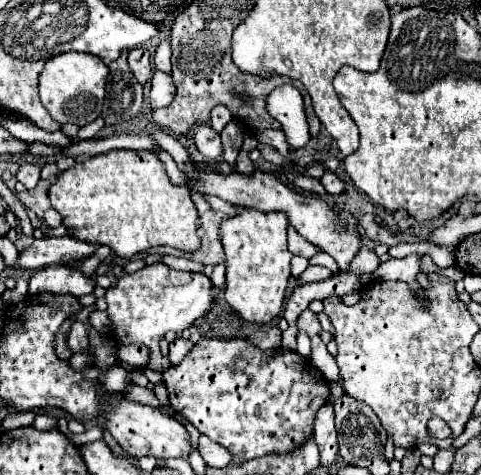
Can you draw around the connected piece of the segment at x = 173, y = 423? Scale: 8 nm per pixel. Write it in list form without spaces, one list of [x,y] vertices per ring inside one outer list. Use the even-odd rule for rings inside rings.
[[[122,399],[118,407],[114,407],[106,413],[106,429],[112,433],[112,437],[118,441],[118,445],[136,459],[140,459],[144,455],[150,455],[156,459],[166,459],[166,457],[188,459],[188,455],[192,451],[192,445],[188,439],[190,435],[186,433],[186,427],[182,423],[178,423],[176,419],[162,415],[158,409],[152,409],[150,405],[130,403],[130,401]]]

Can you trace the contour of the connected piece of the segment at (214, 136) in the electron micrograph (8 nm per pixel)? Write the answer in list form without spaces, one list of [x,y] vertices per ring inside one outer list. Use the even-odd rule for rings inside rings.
[[[200,123],[198,127],[194,127],[194,143],[198,147],[198,151],[210,159],[210,161],[220,161],[222,157],[222,143],[220,143],[220,135],[208,125],[208,123]]]

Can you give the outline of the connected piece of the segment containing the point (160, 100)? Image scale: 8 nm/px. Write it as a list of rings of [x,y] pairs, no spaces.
[[[154,71],[152,75],[152,89],[150,89],[150,105],[156,107],[166,107],[170,99],[174,97],[174,83],[172,77],[164,71]]]

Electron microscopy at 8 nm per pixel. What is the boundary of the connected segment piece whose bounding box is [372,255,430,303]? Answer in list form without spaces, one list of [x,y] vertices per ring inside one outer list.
[[[408,255],[404,259],[388,259],[386,263],[382,263],[374,273],[372,277],[374,279],[382,279],[382,281],[388,281],[388,279],[396,279],[396,281],[404,281],[410,285],[412,293],[418,295],[418,299],[422,299],[422,303],[430,303],[424,295],[424,291],[420,289],[420,285],[416,283],[416,275],[420,273],[420,265],[418,265],[418,257],[416,255]]]

